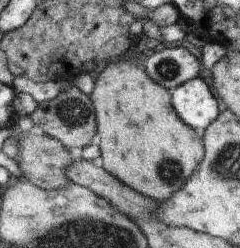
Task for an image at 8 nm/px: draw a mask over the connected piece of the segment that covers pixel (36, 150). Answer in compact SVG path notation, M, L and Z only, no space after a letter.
M34 130L28 133L21 141L21 163L18 164L23 176L27 177L31 183L44 190L60 190L68 186L71 181L66 174L68 166L81 159L75 159L58 139L50 138Z

